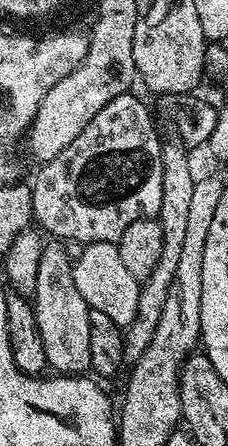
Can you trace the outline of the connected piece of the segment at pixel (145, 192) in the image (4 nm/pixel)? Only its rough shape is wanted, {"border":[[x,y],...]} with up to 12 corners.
{"border":[[108,101],[32,182],[37,226],[117,244],[164,197],[155,116]]}

